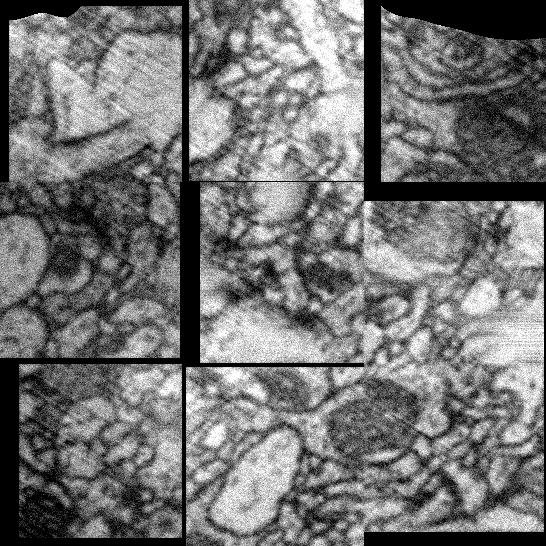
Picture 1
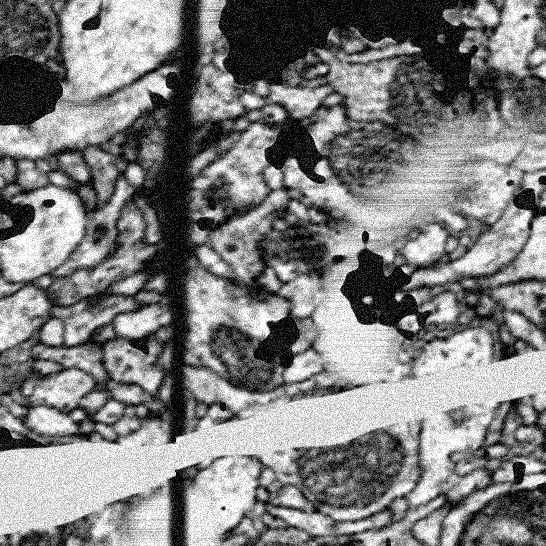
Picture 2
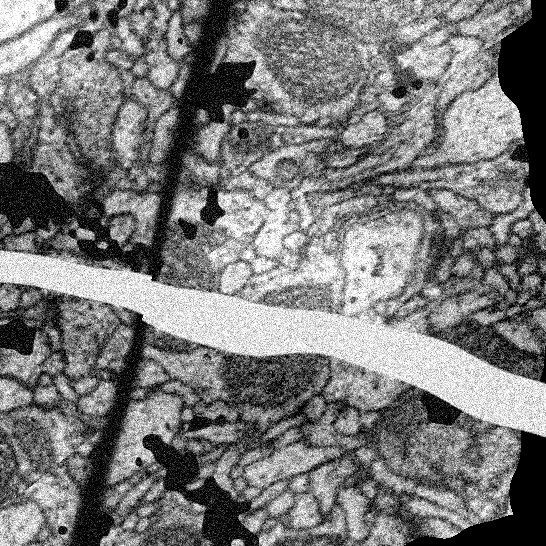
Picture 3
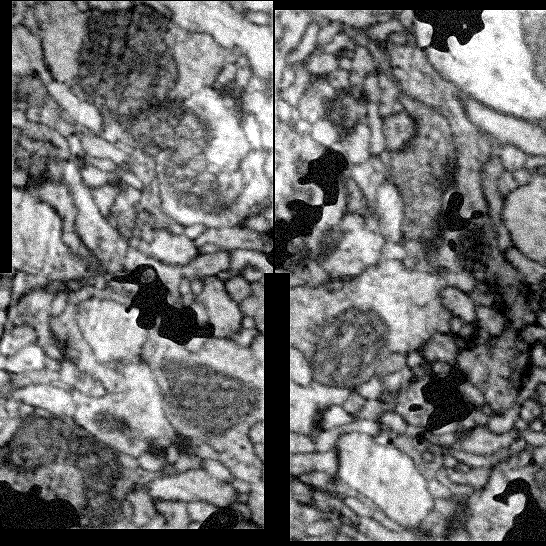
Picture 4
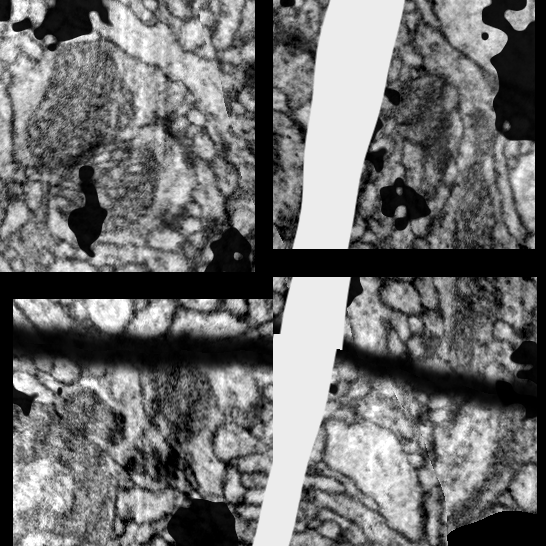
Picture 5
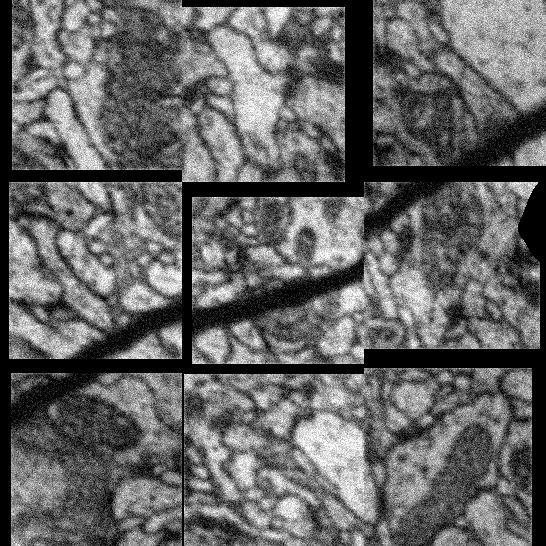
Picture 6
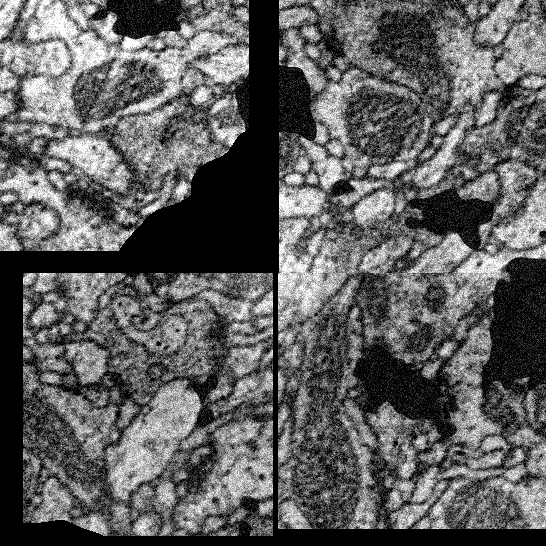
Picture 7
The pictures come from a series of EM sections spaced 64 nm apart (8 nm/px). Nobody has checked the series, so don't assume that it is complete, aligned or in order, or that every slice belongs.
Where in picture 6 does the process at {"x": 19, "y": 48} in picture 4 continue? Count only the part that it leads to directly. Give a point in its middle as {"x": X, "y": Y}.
{"x": 60, "y": 108}

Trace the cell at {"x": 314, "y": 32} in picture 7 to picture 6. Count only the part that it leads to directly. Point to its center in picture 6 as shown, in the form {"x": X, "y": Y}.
{"x": 217, "y": 86}

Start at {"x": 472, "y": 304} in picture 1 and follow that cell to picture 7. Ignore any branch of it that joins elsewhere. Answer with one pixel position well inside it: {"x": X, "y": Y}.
{"x": 378, "y": 205}

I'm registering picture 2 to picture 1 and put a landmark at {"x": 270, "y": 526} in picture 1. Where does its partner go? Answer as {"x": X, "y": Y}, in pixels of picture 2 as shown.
{"x": 231, "y": 533}

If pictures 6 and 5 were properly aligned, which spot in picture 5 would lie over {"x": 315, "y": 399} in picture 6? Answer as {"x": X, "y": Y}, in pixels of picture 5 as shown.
{"x": 356, "y": 415}

